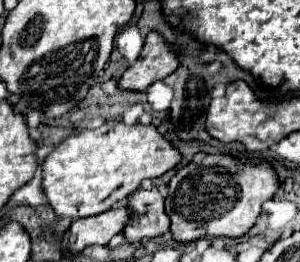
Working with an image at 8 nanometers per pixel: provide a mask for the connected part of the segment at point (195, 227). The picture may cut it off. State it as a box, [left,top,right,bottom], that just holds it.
[165,156,279,242]

